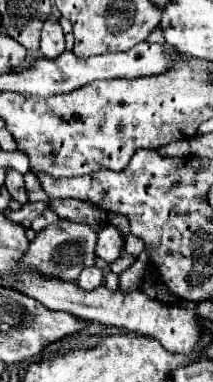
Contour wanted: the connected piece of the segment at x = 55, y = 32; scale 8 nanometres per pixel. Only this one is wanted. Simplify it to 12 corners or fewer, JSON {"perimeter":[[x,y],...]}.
{"perimeter":[[56,16],[44,20],[40,52],[52,58],[64,52],[64,34]]}

